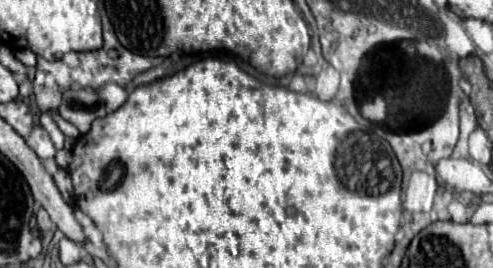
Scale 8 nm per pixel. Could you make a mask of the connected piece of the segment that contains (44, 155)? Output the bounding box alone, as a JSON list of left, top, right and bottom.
[27,126,55,166]

